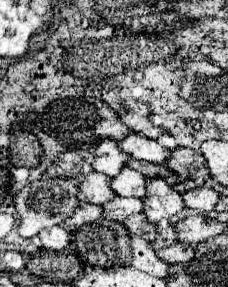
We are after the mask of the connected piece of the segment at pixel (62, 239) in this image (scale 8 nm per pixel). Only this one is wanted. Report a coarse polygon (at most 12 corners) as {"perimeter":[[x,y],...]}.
{"perimeter":[[51,227],[39,233],[43,249],[63,251],[71,231]]}

